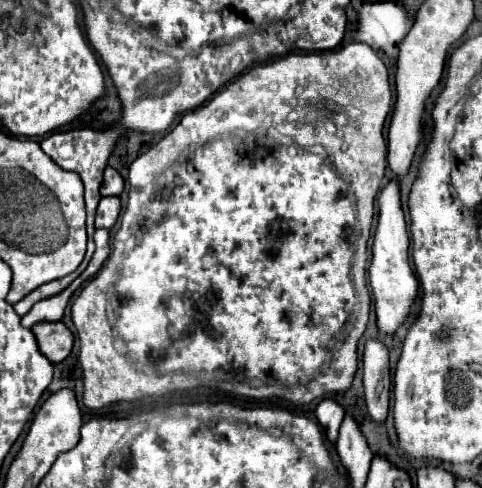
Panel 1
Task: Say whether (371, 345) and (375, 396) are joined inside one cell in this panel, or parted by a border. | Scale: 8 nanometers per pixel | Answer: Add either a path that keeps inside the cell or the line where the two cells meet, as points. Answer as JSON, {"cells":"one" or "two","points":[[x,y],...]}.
{"cells":"one","points":[[372,395]]}

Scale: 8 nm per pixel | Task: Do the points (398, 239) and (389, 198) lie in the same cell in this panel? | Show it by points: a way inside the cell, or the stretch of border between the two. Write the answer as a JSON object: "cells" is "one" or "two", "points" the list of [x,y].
{"cells":"one","points":[[393,219]]}

